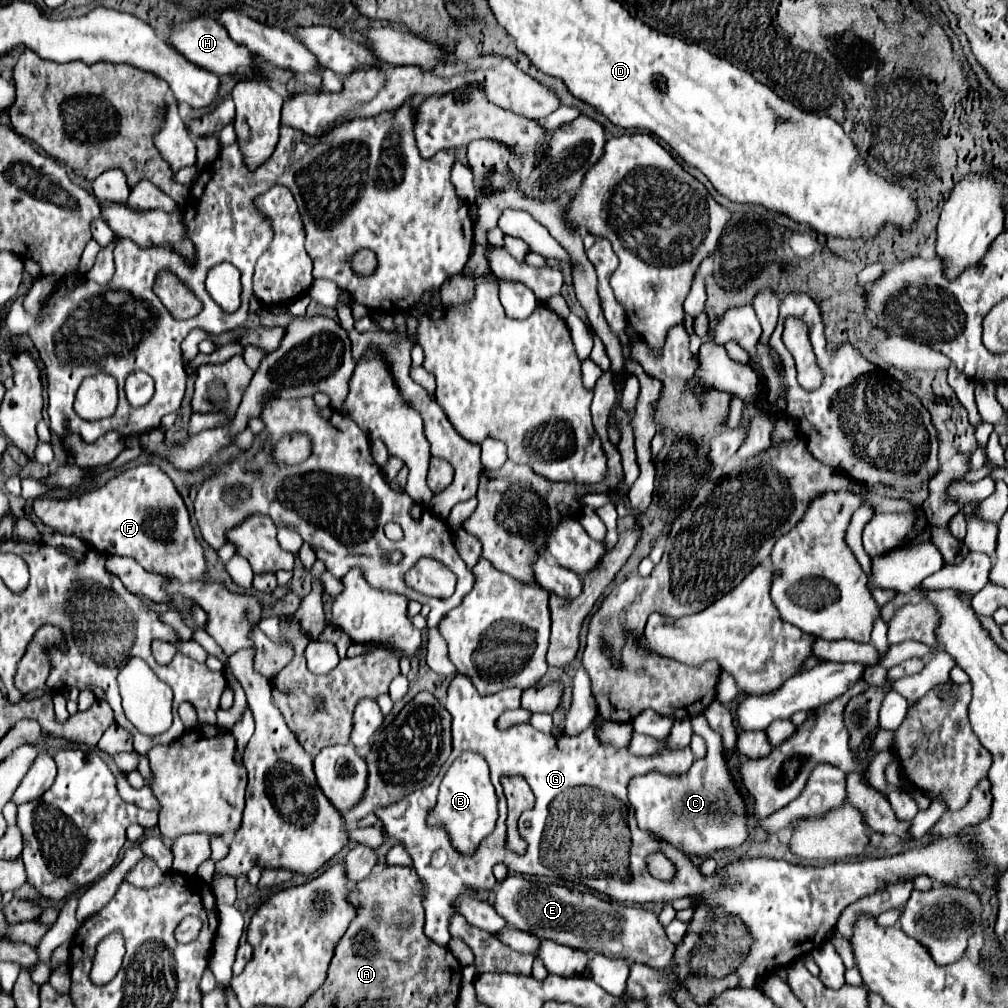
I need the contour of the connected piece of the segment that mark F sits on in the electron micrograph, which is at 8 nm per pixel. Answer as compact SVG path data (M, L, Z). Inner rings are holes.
M154 464L124 470L102 488L88 490L80 496L36 498L34 514L44 526L76 536L104 556L134 558L150 574L192 582L200 580L206 572L204 550L194 536L186 504L172 480Z

